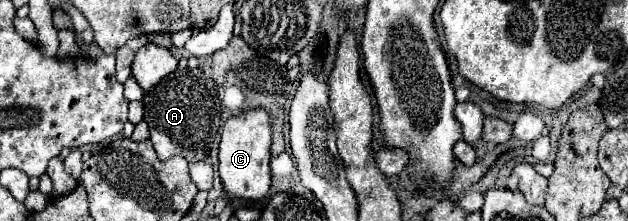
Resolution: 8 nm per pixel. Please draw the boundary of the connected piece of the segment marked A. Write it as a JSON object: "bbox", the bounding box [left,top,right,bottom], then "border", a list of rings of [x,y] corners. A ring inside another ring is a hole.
{"bbox":[144,68,220,162],"border":[[[178,68],[176,72],[166,76],[162,82],[158,82],[150,92],[144,94],[144,122],[150,128],[150,140],[162,162],[172,156],[184,156],[188,162],[202,160],[210,152],[212,142],[220,128],[220,100],[216,96],[214,82],[204,76],[202,68],[194,68],[194,70]]]}

